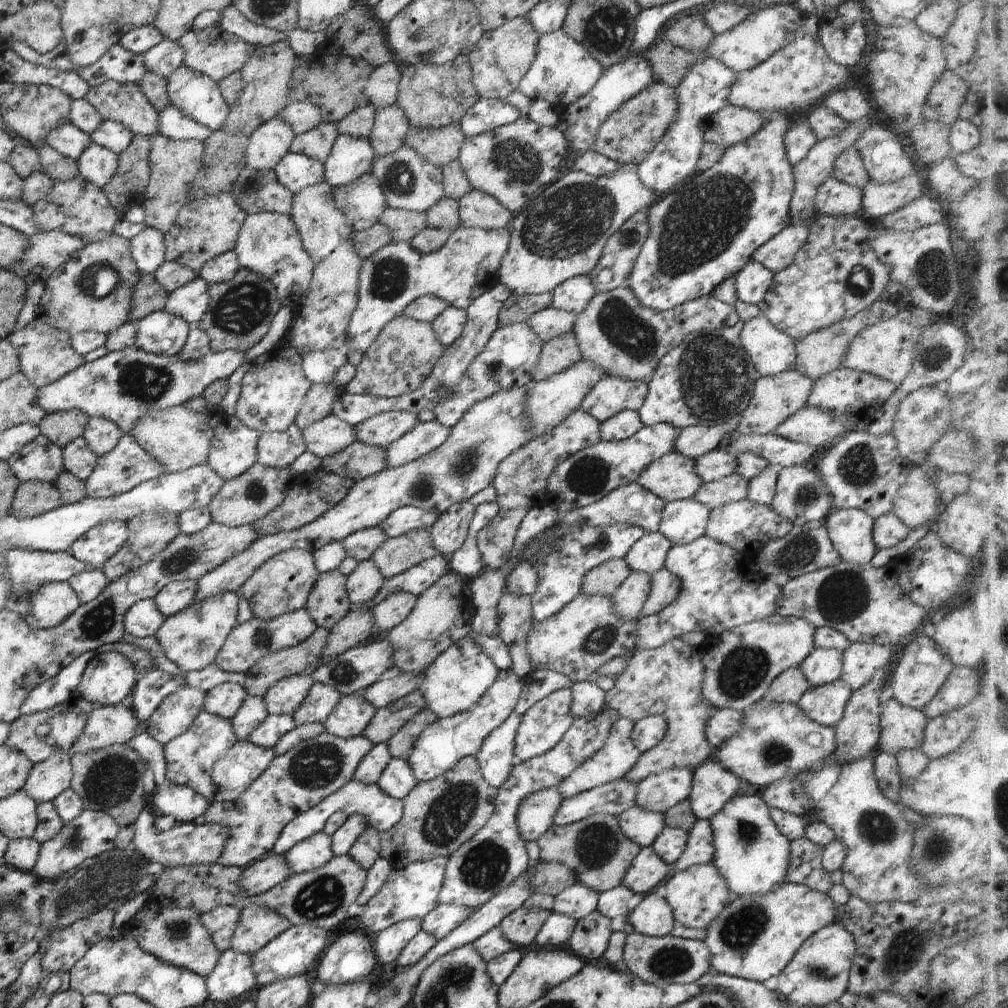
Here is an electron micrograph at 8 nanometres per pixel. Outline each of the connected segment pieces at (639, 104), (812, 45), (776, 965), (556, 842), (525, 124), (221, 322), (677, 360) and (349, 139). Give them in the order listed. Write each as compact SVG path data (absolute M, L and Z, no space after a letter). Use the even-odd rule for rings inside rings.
M664 83L649 84L642 92L623 102L600 125L591 150L617 163L639 165L672 124L677 111L676 91Z
M815 14L807 15L790 44L784 45L754 68L738 72L736 83L729 88L727 104L759 113L776 109L789 115L818 104L820 98L842 88L848 80L848 70L834 62L822 46L819 19Z
M784 882L775 891L763 895L737 896L708 925L707 935L703 941L711 954L711 966L722 974L747 978L759 983L776 974L782 974L809 936L816 934L824 926L836 922L835 906L828 893L812 890L809 886L798 883Z
M596 813L580 822L572 823L566 826L552 826L537 841L540 851L540 860L556 861L565 864L568 868L573 869L577 876L577 883L591 888L598 894L613 889L623 884L623 878L626 871L632 866L632 860L638 856L641 846L632 842L624 836L623 830L619 825L619 818L610 816L606 813Z
M520 115L514 122L480 133L478 136L465 137L460 145L458 160L474 189L484 192L504 205L511 213L517 214L538 192L538 188L556 182L561 176L560 164L567 156L568 141L559 127L545 127L532 121L528 115Z
M242 267L230 280L210 283L208 290L208 310L193 327L208 335L210 353L229 350L246 352L268 334L271 322L282 306L277 297L276 287L270 280Z
M739 320L732 328L708 329L696 331L686 335L682 342L665 354L655 368L654 374L648 379L648 394L644 404L639 408L638 414L644 427L656 423L671 424L673 427L683 429L702 425L713 427L727 423L732 417L744 412L752 398L752 384L754 376L746 374L746 366L750 364L746 352L739 341L739 334L744 322ZM722 334L730 334L726 340Z
M338 135L334 141L332 150L324 162L324 181L331 187L339 187L350 184L353 180L360 178L364 173L372 172L372 161L375 152L369 139L356 138L348 135Z

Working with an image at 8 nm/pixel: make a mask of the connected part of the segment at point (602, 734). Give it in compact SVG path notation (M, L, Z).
M605 704L598 712L579 719L574 718L570 728L552 750L515 764L504 784L498 788L495 811L488 822L448 857L445 879L438 895L438 905L458 905L477 909L496 893L503 891L528 868L531 860L525 849L526 841L520 836L516 824L516 811L520 801L533 792L557 787L561 780L572 774L580 764L584 764L584 761L592 756L592 753L598 752L604 746L612 724L619 718L618 712Z

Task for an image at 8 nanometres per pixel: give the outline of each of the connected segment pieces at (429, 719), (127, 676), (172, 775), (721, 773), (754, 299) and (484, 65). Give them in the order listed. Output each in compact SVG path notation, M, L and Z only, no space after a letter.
M427 706L420 709L398 732L388 740L388 750L393 758L407 761L412 747L420 733L432 723L436 723L438 716Z
M119 652L97 653L96 656L92 657L92 660L88 661L86 670L77 688L77 696L93 703L97 702L102 707L118 704L128 694L132 694L136 684L137 671L131 660L128 660L128 657Z
M200 711L200 714L192 721L190 728L184 734L174 737L166 744L163 744L163 753L166 761L165 777L175 785L190 787L194 792L201 794L211 803L216 792L211 774L215 762L225 755L225 752L232 748L237 741L229 720L217 717L216 715Z
M712 758L695 768L693 775L688 800L697 819L711 819L740 788L741 780Z
M750 260L737 272L735 282L737 297L745 303L760 304L773 280L772 271L759 262Z
M528 17L513 18L482 35L469 54L472 82L480 98L505 99L517 90L524 73L528 72L532 61L536 58L539 35Z

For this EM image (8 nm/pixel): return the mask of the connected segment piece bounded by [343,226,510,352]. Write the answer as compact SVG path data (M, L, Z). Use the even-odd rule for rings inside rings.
M460 226L451 231L446 244L439 251L422 254L413 249L409 241L400 241L384 245L380 250L363 259L359 272L358 302L356 310L352 313L350 319L343 350L350 349L364 352L372 344L372 341L378 336L385 324L388 324L398 315L402 315L404 308L413 300L423 296L437 296L452 307L467 310L473 300L476 300L483 292L499 283L497 270L504 253L507 251L509 236L510 228L508 227L482 230L476 227Z

